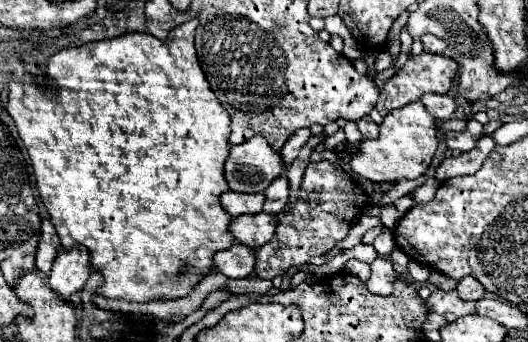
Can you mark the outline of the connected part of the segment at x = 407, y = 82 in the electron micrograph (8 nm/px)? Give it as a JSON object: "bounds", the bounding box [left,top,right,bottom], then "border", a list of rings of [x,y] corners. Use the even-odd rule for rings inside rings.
{"bounds":[376,53,458,115],"border":[[[420,53],[416,57],[410,57],[406,65],[396,73],[392,79],[388,79],[380,91],[380,99],[376,103],[376,109],[380,115],[388,115],[392,109],[404,107],[412,101],[418,101],[420,95],[424,93],[448,93],[450,91],[450,81],[458,73],[458,65],[454,59],[444,57],[444,55],[432,55],[432,53]],[[430,67],[430,69],[428,69]]]}

